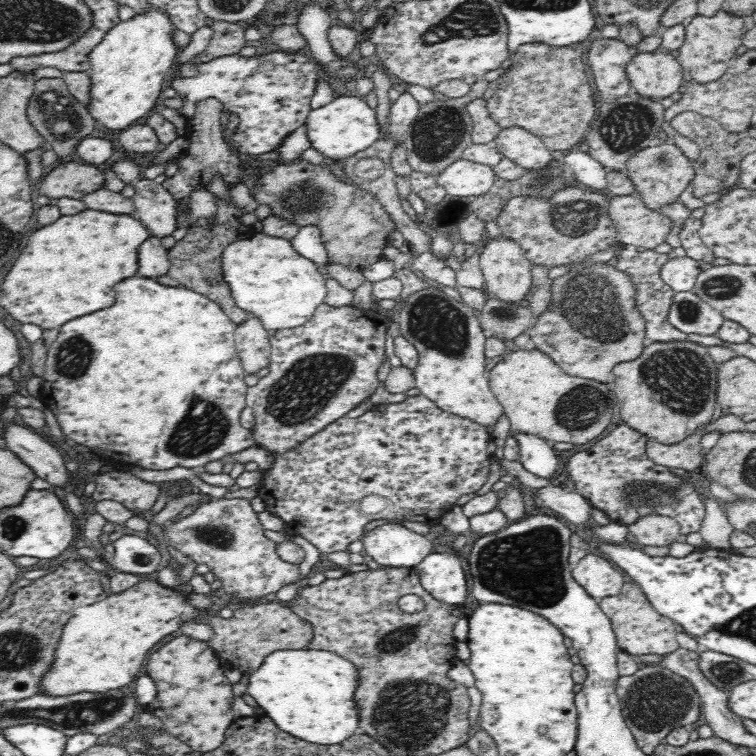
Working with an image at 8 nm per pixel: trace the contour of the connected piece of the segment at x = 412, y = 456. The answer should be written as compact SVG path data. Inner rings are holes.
M418 394L403 402L379 404L357 418L338 418L318 434L300 442L296 449L276 455L273 466L263 472L257 492L264 501L265 510L284 521L284 531L288 535L303 536L319 552L326 554L348 552L348 545L363 537L364 526L372 520L398 518L431 524L438 522L460 496L478 492L486 484L492 464L492 456L486 453L490 441L486 426L446 412ZM370 494L386 498L386 510L392 512L366 514L362 510L362 500Z

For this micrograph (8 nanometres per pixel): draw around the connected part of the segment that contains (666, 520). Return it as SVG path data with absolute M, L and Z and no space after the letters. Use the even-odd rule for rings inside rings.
M660 514L638 517L636 522L628 525L628 530L644 546L669 546L682 538L676 519Z

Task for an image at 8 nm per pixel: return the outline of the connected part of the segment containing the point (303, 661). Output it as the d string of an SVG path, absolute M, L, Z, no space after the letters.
M276 650L268 654L262 664L249 674L247 693L266 710L266 716L270 716L280 730L309 743L340 744L358 728L358 708L354 702L354 690L359 679L356 670L352 662L326 650Z

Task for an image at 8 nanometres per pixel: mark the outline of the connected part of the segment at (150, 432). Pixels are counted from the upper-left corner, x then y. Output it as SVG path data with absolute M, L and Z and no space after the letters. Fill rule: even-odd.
M132 276L116 286L116 304L110 306L108 310L98 310L88 316L80 316L72 322L66 322L58 332L58 338L48 347L47 362L45 363L44 382L39 393L39 400L44 406L52 410L62 432L82 444L88 446L92 452L100 454L102 458L112 458L116 460L120 456L121 463L125 465L136 465L150 470L168 470L175 467L188 469L202 469L208 462L221 460L226 455L236 454L242 450L248 450L251 446L257 446L252 431L240 425L240 414L247 406L245 400L248 393L248 386L244 382L247 372L243 369L236 344L232 342L237 324L228 320L227 314L222 314L219 306L212 300L204 298L198 292L192 292L188 287L164 286L154 282L152 278L142 278L142 276Z

